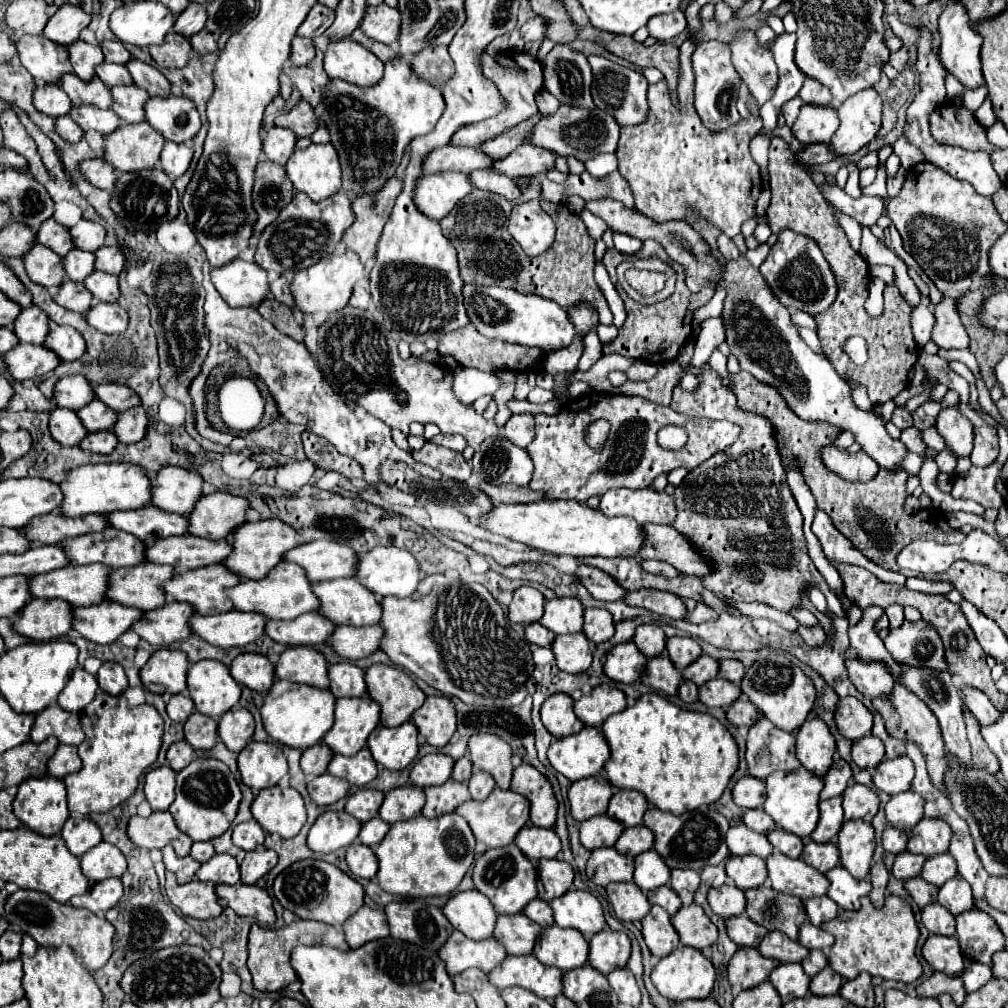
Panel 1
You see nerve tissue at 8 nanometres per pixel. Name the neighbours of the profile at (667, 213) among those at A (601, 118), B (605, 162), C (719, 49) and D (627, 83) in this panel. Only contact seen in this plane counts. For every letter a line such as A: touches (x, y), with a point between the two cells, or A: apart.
A: touches (618, 139)
B: touches (617, 160)
C: touches (693, 99)
D: touches (645, 115)

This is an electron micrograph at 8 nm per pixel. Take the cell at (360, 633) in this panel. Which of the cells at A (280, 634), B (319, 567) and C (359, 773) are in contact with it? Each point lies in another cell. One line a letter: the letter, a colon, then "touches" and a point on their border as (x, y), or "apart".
A: touches (332, 634)
B: apart
C: apart

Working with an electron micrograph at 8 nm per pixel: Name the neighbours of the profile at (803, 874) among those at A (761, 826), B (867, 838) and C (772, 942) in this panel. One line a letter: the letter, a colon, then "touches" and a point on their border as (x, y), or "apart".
A: apart
B: apart
C: apart

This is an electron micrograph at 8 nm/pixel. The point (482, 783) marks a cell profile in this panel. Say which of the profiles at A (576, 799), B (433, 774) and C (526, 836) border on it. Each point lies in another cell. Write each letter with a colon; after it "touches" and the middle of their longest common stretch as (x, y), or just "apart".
A: apart
B: apart
C: apart

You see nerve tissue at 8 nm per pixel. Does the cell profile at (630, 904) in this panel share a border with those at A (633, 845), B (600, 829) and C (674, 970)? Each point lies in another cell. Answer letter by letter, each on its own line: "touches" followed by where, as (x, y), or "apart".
A: apart
B: apart
C: apart

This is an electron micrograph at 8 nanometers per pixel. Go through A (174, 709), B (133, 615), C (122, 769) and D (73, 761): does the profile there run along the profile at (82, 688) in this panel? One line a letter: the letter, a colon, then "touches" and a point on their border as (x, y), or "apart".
A: apart
B: apart
C: touches (91, 701)
D: apart

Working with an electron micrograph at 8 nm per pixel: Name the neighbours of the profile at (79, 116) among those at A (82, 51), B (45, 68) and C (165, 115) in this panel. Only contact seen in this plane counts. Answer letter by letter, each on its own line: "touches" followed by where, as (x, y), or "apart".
A: apart
B: apart
C: apart

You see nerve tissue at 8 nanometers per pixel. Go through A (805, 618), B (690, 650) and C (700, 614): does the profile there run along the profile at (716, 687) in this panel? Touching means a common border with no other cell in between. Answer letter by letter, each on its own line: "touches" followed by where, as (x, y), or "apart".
A: apart
B: apart
C: apart

